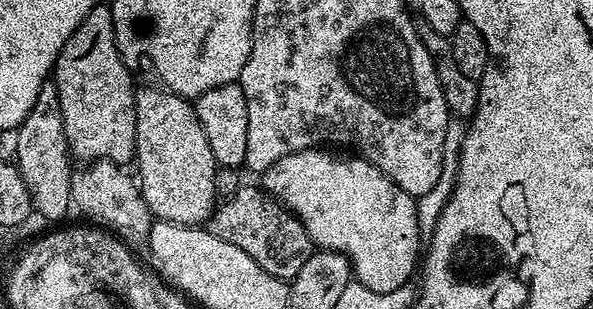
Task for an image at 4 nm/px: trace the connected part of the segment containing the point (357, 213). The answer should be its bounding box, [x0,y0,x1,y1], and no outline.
[261,148,421,292]

